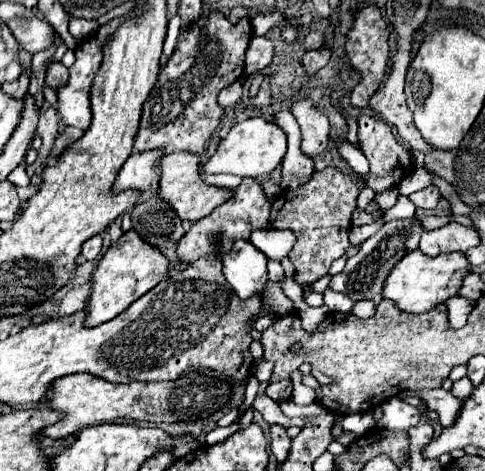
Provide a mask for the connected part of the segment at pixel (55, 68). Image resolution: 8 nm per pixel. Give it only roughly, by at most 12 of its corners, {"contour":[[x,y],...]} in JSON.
{"contour":[[59,61],[47,67],[47,85],[57,89],[69,79],[67,67]]}

